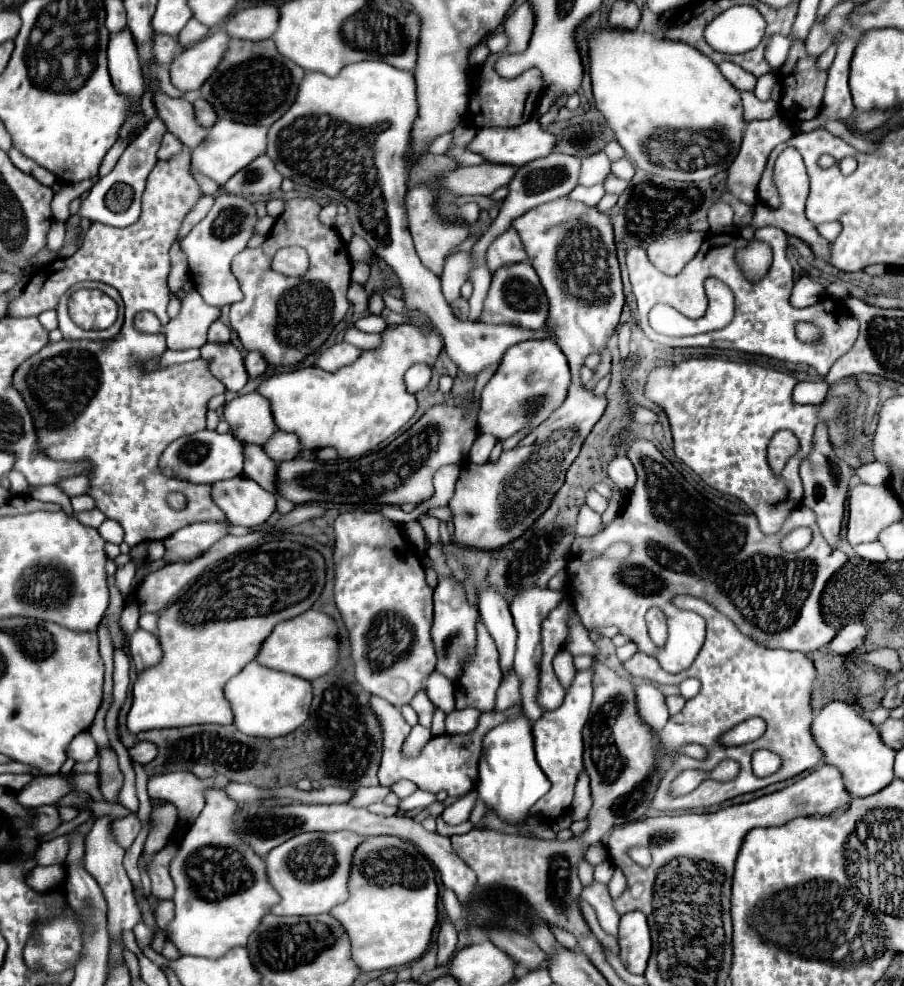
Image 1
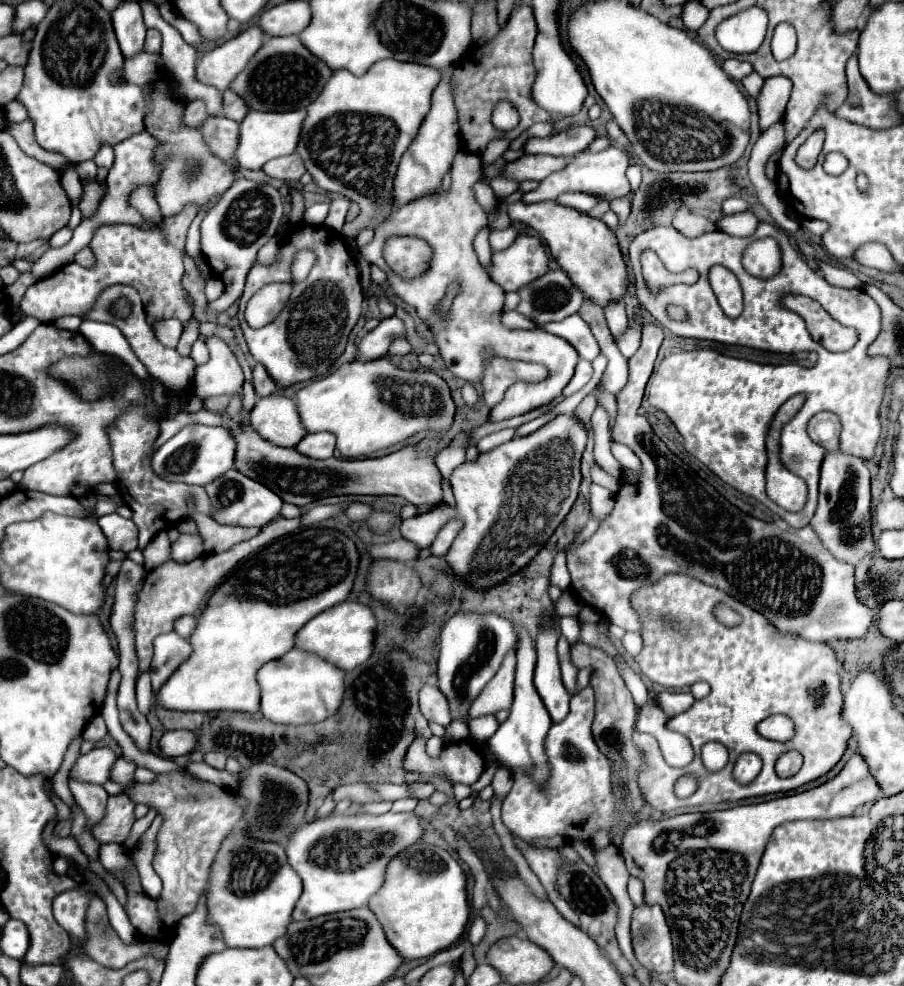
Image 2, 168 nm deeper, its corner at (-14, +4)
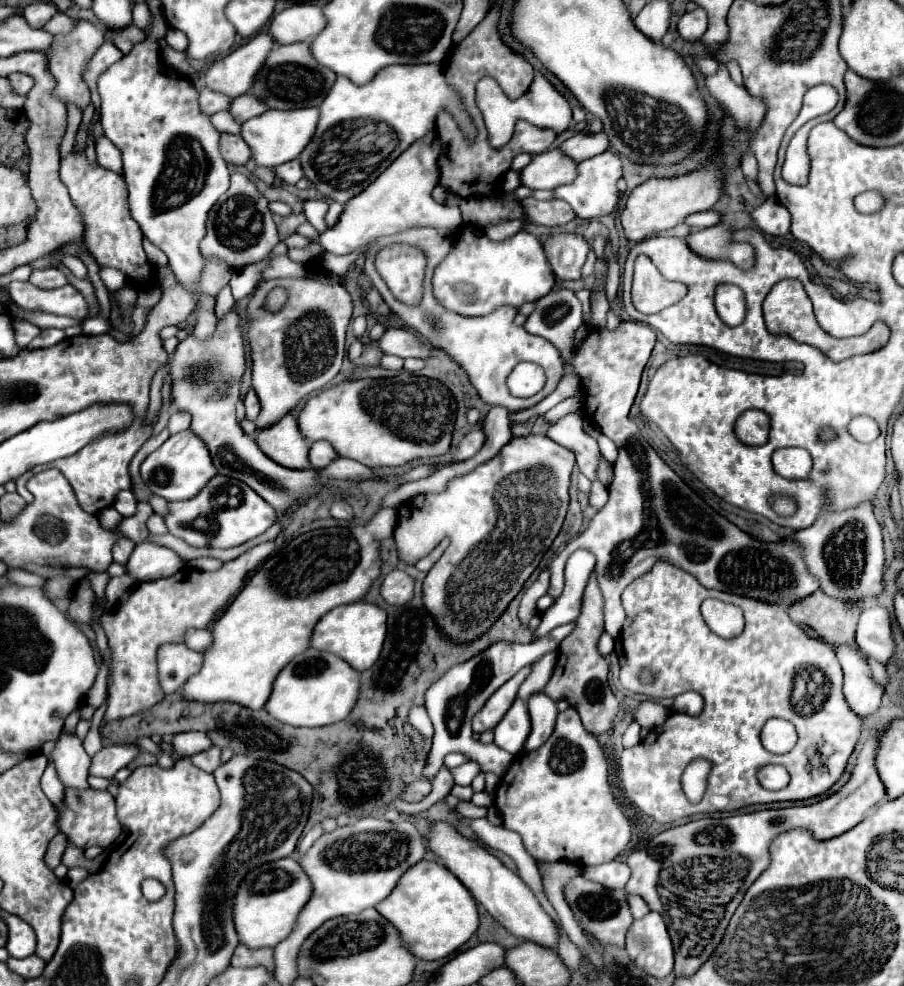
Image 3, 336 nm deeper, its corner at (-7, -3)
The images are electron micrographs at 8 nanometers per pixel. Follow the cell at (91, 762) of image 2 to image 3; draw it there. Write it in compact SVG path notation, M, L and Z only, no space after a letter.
M129 744L129 746L103 746L91 760L91 770L89 774L93 776L103 776L103 778L113 778L117 774L117 770L129 766L139 754L139 746L137 744Z

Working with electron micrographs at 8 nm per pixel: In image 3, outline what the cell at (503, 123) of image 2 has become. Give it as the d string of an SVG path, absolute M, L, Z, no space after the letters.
M541 74L535 76L529 92L525 92L525 96L521 96L521 100L510 100L494 79L485 76L477 82L477 106L483 112L485 126L489 132L489 142L493 148L503 148L511 140L513 128L519 120L525 120L537 128L549 128L555 134L561 134L571 124L569 102Z

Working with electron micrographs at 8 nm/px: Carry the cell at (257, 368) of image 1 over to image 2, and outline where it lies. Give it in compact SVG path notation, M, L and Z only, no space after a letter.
M256 363L256 367L254 367L254 371L252 371L252 375L254 375L254 389L256 389L256 393L258 393L258 397L266 397L266 395L272 395L274 391L276 391L276 383L274 383L274 379L268 375L268 371L260 365L260 363Z

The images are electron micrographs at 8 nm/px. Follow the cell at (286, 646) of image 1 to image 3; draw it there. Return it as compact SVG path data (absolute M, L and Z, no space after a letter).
M353 602L349 606L339 606L331 610L319 620L319 624L313 630L311 646L321 648L325 652L333 652L349 660L353 668L363 672L379 660L385 634L387 634L387 612L381 606L371 604L371 602Z

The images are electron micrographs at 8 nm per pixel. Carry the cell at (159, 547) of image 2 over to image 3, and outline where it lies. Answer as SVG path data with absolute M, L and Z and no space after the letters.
M151 514L149 520L147 520L147 528L151 534L167 534L167 528L163 524L163 516L161 514Z

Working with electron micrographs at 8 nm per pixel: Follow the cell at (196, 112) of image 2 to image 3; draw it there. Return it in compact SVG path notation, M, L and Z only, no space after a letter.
M205 88L205 90L201 92L201 96L199 96L199 104L201 104L201 110L203 110L205 114L209 114L209 116L211 116L211 114L215 114L215 112L227 110L231 102L233 102L233 98L225 96L225 94L221 94L221 92L209 90L209 88Z

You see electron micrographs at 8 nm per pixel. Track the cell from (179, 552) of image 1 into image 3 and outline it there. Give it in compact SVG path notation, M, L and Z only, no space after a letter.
M145 540L135 546L125 568L127 568L127 574L137 582L149 582L149 580L173 576L183 568L183 562L173 550Z

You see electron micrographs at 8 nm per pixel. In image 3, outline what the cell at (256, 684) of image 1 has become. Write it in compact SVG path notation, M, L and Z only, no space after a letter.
M309 648L305 654L291 660L277 676L271 698L265 708L277 720L293 726L327 726L345 720L353 710L361 688L361 674L343 658Z

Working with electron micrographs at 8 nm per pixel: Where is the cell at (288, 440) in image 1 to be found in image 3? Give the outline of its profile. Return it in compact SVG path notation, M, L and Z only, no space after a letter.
M321 440L321 442L311 444L311 450L309 450L309 460L311 460L313 468L321 470L321 468L329 466L329 464L331 464L333 460L337 460L337 458L339 458L339 454L335 452L335 448L333 448L329 442Z

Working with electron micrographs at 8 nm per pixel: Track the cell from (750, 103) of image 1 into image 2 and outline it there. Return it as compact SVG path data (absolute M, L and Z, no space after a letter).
M750 73L748 77L744 77L742 85L744 85L744 89L750 93L752 99L758 99L758 95L760 95L760 91L762 91L762 85L764 85L764 79L762 79L758 73Z

